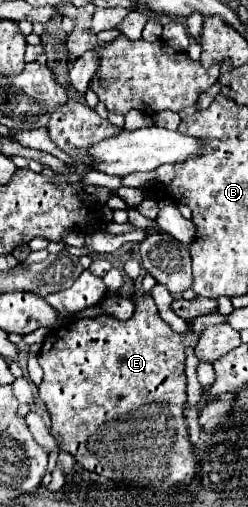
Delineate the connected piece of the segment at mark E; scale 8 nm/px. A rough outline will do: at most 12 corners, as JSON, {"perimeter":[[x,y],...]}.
{"perimeter":[[150,294],[46,336],[60,450],[166,490],[196,470],[186,348]]}

